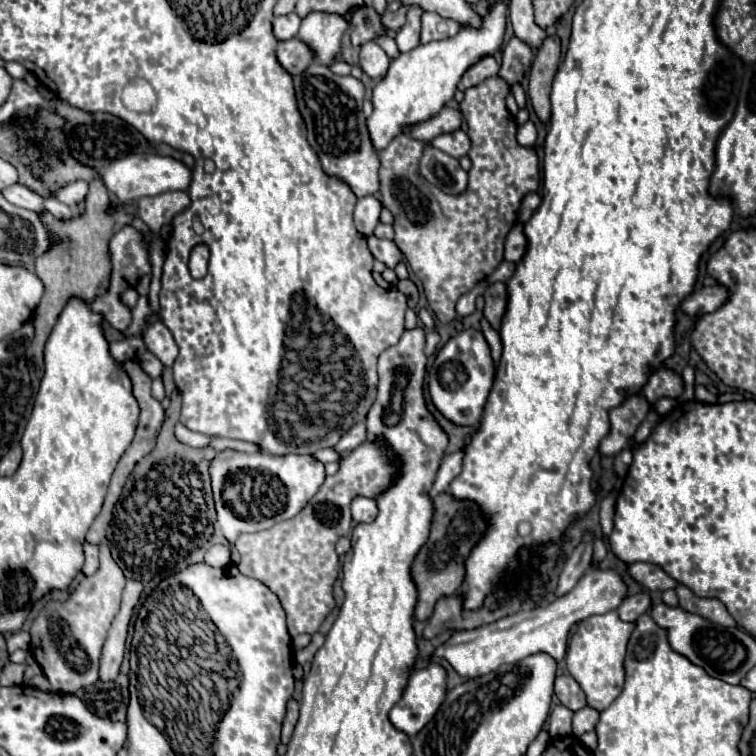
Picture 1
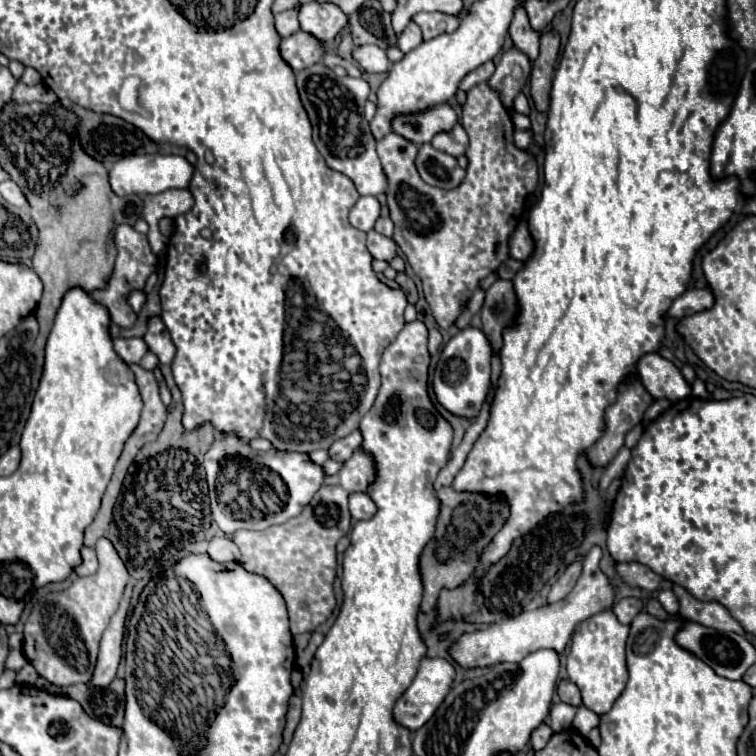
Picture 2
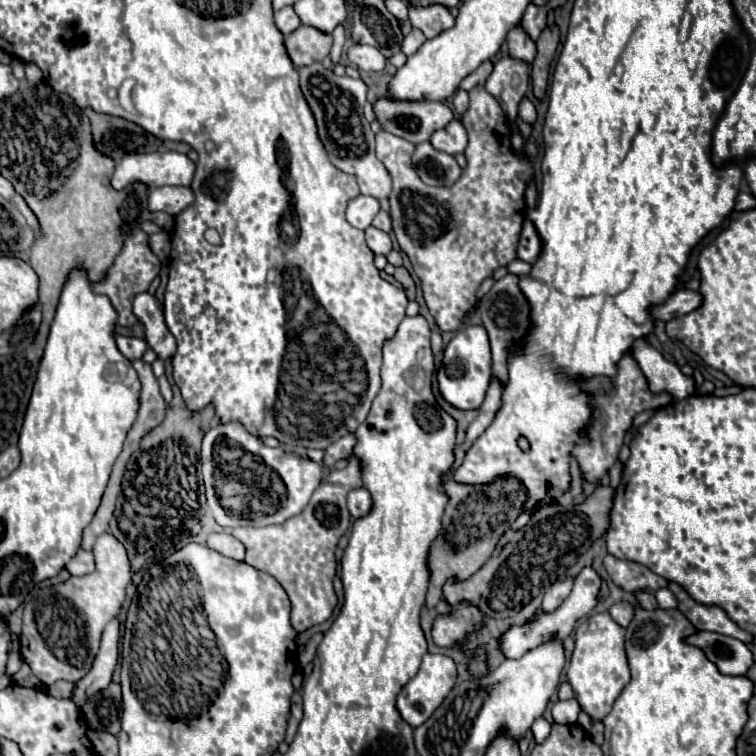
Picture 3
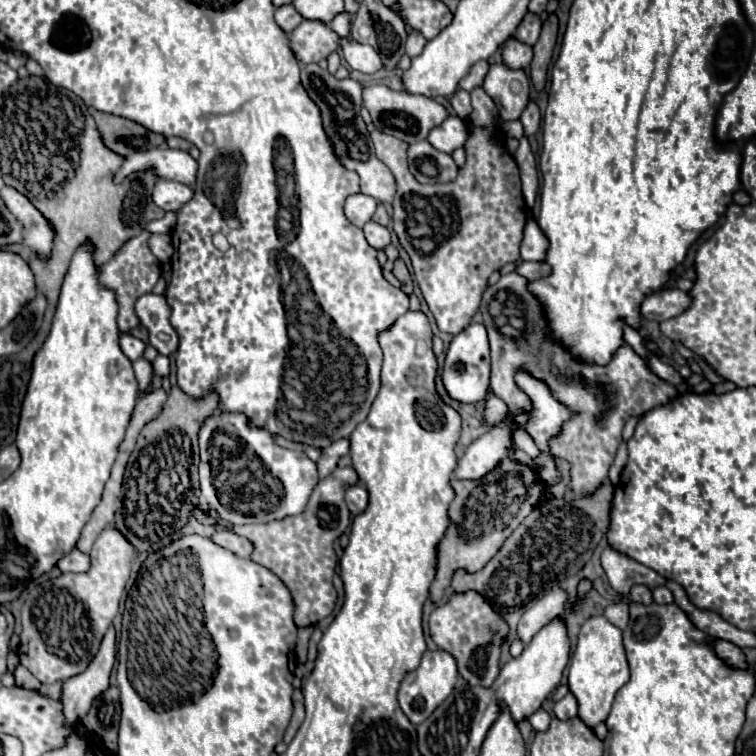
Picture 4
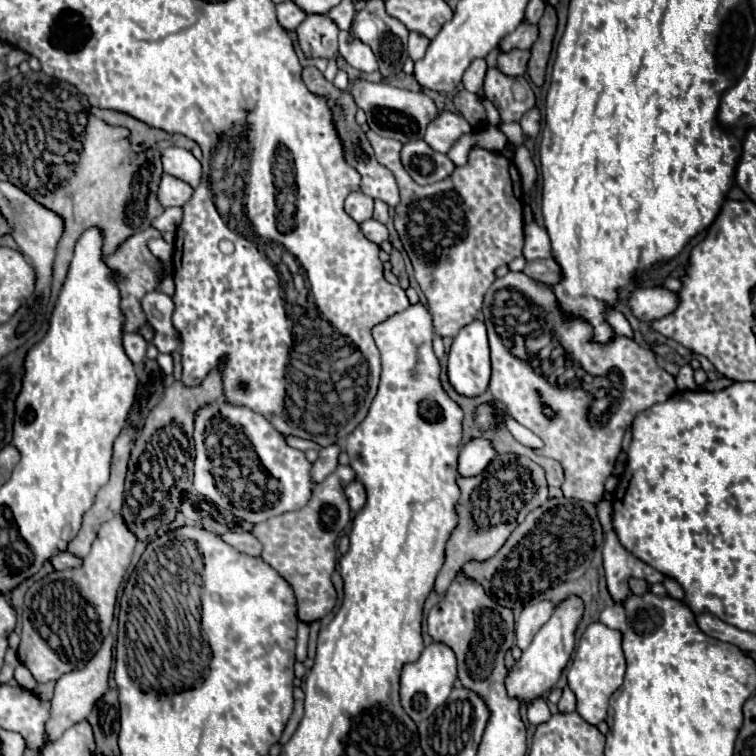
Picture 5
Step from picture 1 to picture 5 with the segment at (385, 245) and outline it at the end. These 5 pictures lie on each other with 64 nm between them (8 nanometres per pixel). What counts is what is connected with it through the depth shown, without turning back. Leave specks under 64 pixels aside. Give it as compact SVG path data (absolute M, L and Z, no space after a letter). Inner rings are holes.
M366 220L360 228L362 228L364 236L366 236L370 242L374 242L374 244L382 244L382 242L388 240L388 230L386 230L386 226L384 226L382 222Z

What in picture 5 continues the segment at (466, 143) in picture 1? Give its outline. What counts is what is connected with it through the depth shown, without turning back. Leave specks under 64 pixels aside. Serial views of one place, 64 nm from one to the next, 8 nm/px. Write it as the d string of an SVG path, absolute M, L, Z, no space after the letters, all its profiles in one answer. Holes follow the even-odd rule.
M442 112L426 130L424 140L436 152L448 152L454 142L466 132L466 120L454 112Z

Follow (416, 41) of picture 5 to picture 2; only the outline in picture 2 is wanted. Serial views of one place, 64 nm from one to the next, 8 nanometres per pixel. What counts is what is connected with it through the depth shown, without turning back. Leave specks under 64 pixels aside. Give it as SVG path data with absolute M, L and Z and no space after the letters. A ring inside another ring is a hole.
M410 22L406 26L406 30L398 36L398 48L406 54L410 50L414 50L418 44L422 42L422 34L420 34L420 26L416 22Z

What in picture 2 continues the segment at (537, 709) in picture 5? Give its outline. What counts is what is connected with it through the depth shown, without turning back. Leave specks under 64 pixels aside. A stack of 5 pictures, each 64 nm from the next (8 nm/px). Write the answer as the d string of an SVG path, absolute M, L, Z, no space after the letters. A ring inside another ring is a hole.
M542 724L540 728L536 728L536 732L532 732L532 740L530 740L530 748L532 748L534 752L542 750L542 748L544 748L544 746L548 744L550 736L552 736L552 728L548 728L546 724Z

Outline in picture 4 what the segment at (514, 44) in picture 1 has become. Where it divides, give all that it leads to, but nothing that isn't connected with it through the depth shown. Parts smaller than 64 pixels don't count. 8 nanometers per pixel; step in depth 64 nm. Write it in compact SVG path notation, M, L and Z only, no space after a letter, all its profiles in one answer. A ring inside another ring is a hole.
M494 64L490 66L482 88L496 102L504 122L518 120L520 112L528 104L530 80L524 70L512 70L506 64Z

